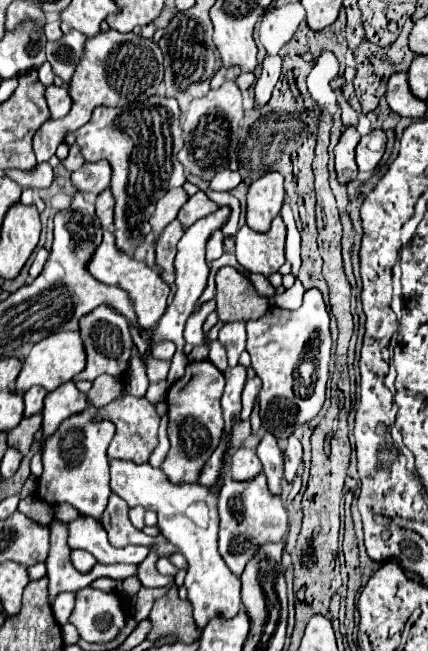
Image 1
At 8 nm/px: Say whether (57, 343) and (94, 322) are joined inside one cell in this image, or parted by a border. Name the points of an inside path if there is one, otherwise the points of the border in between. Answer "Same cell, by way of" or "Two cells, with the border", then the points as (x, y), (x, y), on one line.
Two cells, with the border (73, 380), (74, 376), (82, 372), (87, 364), (85, 348), (78, 331)

